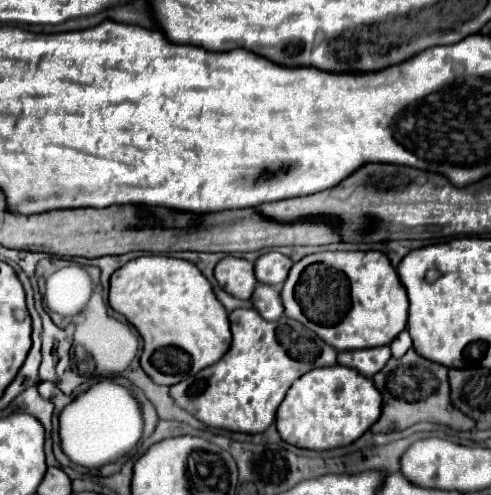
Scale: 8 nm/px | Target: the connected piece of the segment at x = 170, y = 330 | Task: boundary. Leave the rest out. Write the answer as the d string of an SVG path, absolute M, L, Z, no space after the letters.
M142 255L128 261L110 277L110 307L124 315L138 329L140 337L144 339L140 367L158 385L170 387L188 377L194 377L204 367L216 363L228 351L232 341L226 309L216 299L208 279L198 271L198 267L184 259L164 255Z

